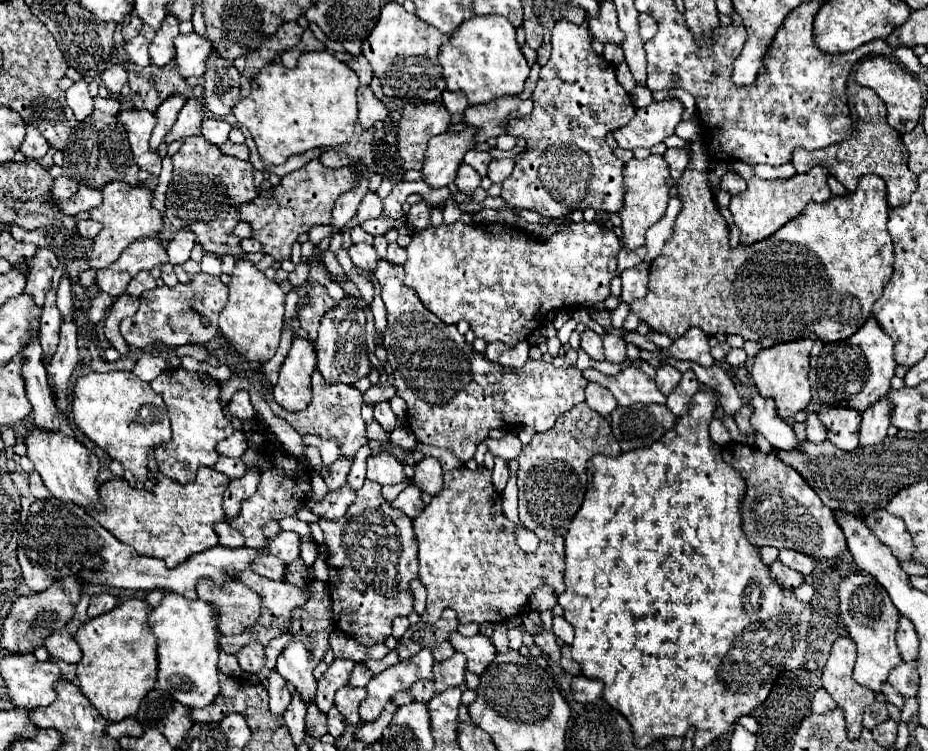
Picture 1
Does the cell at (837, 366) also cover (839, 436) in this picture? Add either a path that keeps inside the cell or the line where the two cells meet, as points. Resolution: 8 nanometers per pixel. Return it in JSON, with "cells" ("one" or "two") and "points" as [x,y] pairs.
{"cells":"two","points":[[823,407],[846,407],[849,409],[857,410],[857,413],[861,413]]}

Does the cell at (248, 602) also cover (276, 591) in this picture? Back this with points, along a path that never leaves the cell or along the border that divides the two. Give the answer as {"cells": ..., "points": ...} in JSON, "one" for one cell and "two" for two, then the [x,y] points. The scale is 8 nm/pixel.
{"cells":"two","points":[[246,630],[253,626],[253,623],[256,623],[262,607],[262,601],[260,596],[251,588],[234,579]]}

